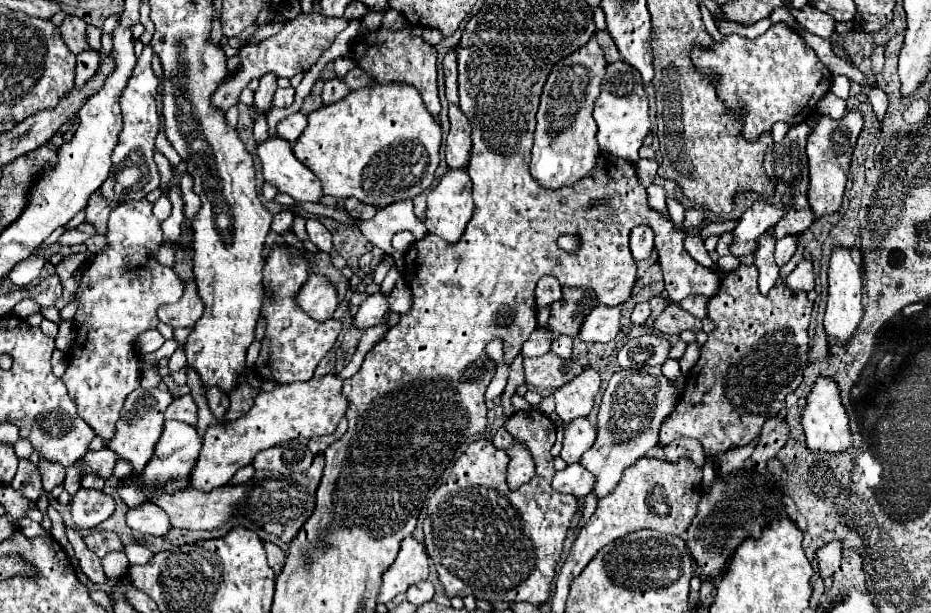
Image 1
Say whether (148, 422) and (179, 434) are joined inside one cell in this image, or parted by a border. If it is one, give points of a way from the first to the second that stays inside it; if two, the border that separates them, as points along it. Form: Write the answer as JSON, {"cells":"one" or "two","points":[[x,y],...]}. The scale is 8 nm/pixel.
{"cells":"two","points":[[134,472],[141,473],[145,468],[146,462],[149,462],[149,459],[153,456],[154,446],[157,444],[158,438],[161,437],[166,420]]}

